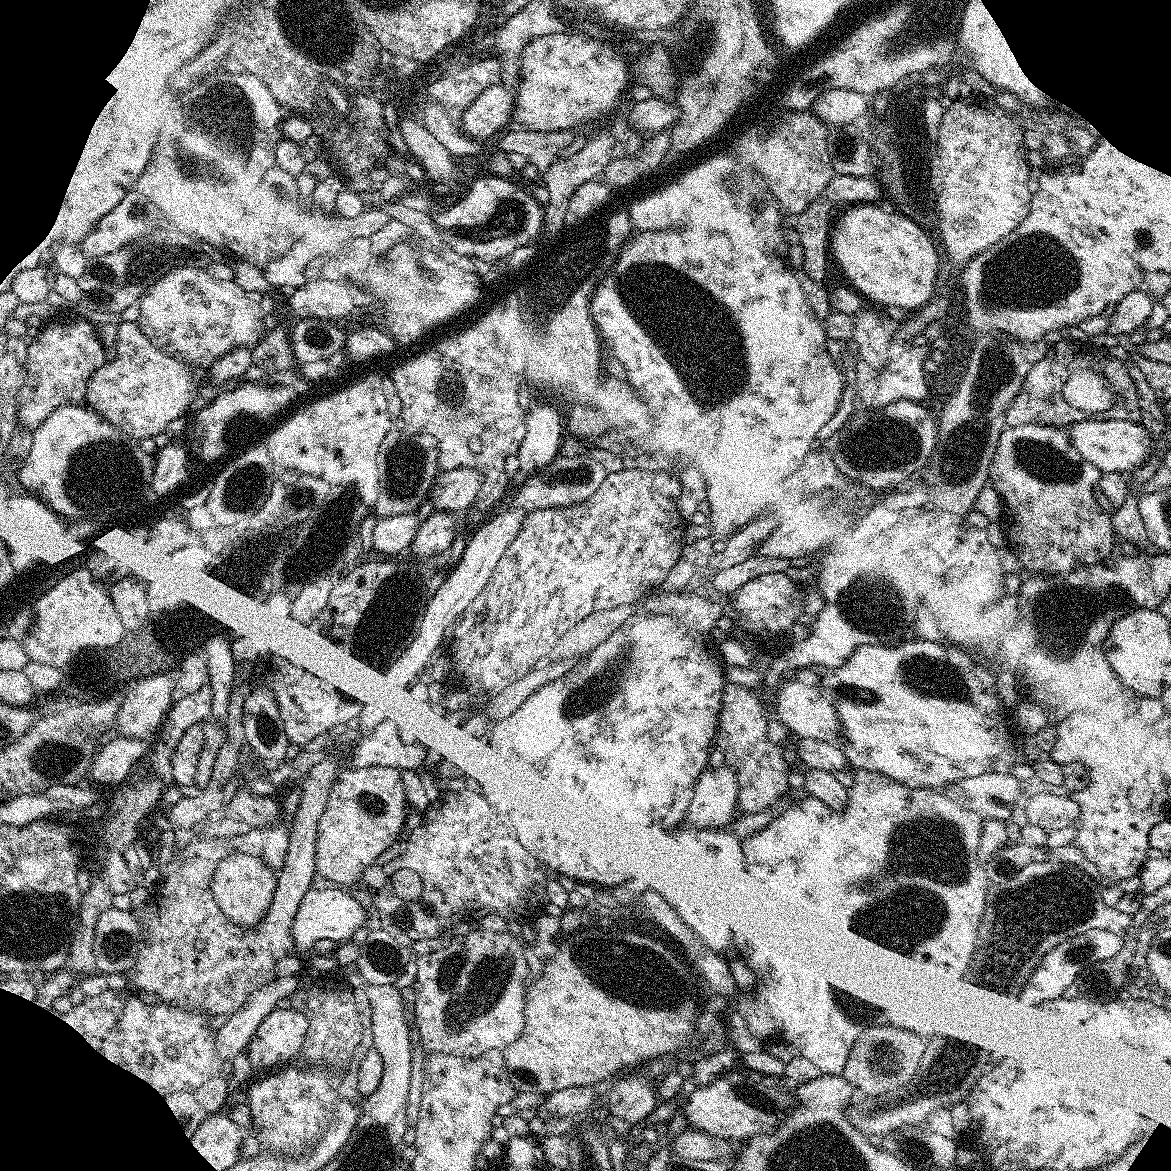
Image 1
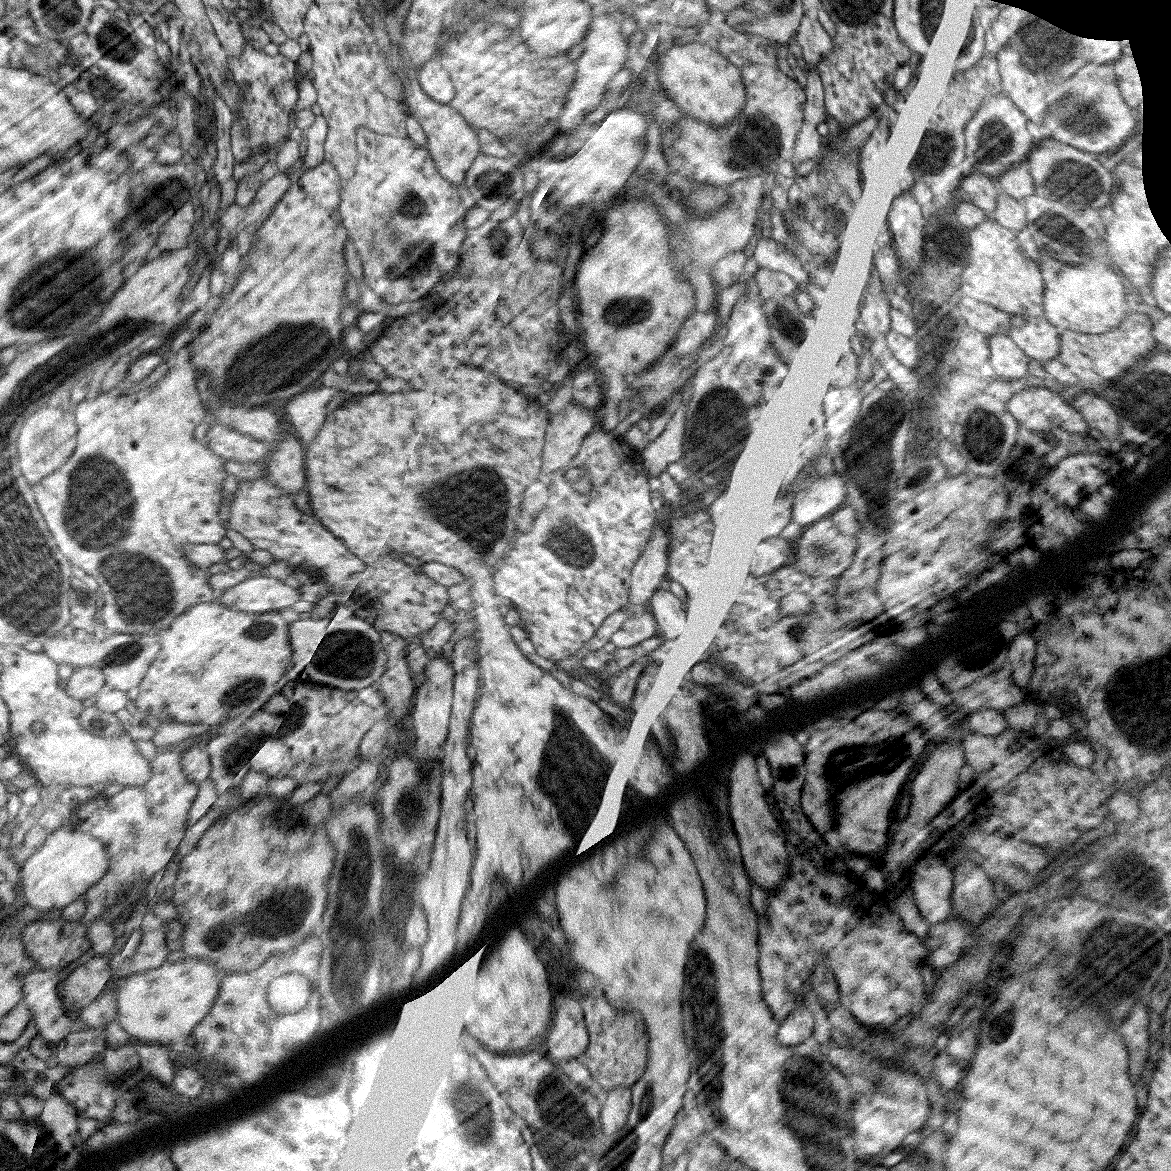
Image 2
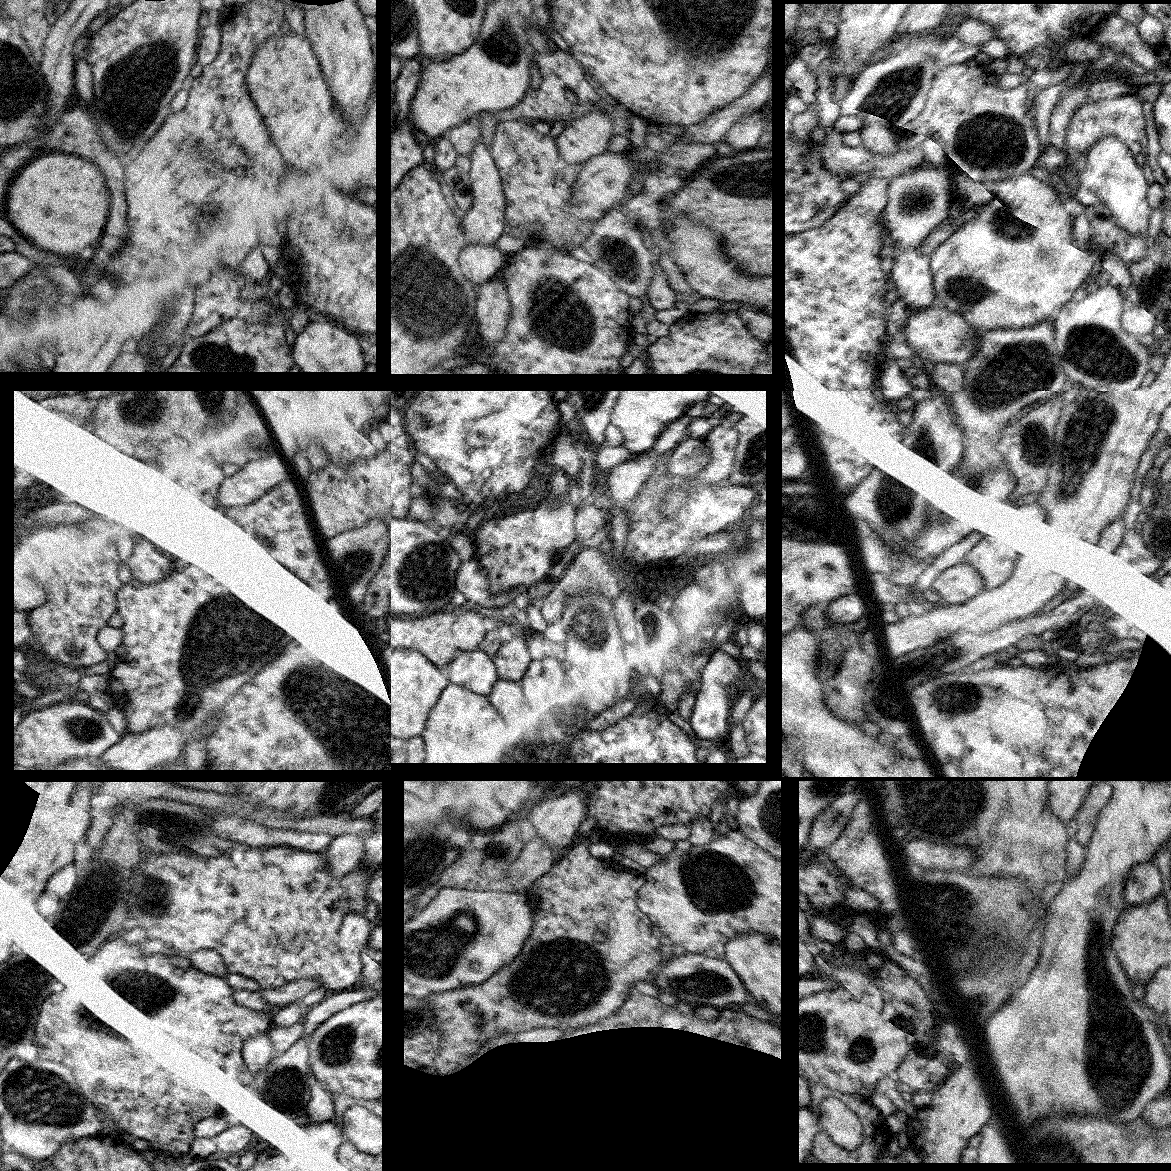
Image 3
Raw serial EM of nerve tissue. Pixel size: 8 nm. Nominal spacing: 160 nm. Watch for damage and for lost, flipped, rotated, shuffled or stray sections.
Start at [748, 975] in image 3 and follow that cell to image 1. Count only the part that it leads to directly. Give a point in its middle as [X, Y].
[242, 887]

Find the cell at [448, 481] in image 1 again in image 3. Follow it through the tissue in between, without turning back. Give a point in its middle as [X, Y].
[22, 593]

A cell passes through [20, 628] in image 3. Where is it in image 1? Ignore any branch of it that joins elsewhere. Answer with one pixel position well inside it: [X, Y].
[433, 532]

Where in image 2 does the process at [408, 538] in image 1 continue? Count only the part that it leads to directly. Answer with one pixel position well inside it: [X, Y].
[819, 501]

